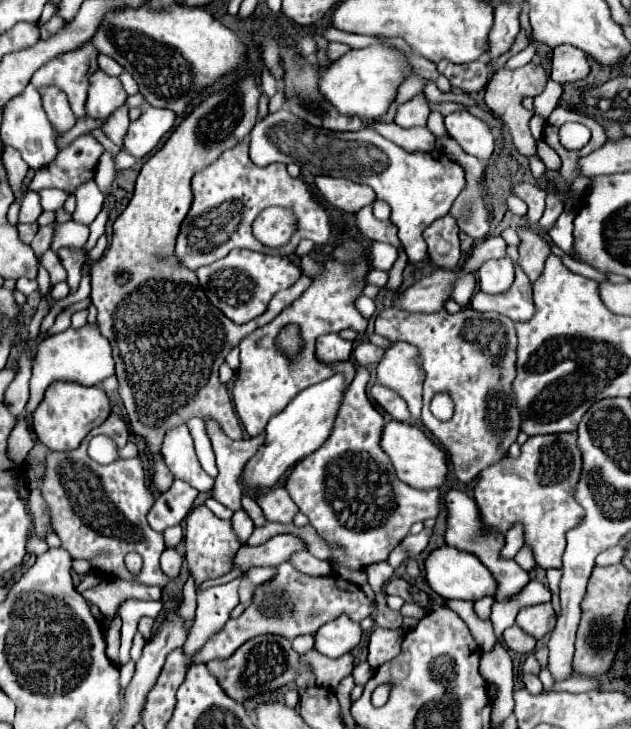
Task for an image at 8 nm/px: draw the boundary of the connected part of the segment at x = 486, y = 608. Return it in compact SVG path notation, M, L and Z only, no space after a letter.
M484 596L484 598L480 598L480 600L474 602L474 610L476 610L476 614L478 614L480 618L490 618L490 608L492 608L492 604L494 604L494 598L492 598L492 596Z

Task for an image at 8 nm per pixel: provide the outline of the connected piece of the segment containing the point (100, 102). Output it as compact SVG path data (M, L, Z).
M96 72L90 78L86 112L92 118L106 118L116 108L120 108L124 102L126 102L126 92L124 92L119 78L108 76L104 72Z

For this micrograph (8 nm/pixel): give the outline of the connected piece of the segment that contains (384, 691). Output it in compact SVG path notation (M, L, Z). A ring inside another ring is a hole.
M380 684L374 692L372 692L372 704L374 706L384 706L386 704L386 700L388 700L388 696L390 696L390 684Z

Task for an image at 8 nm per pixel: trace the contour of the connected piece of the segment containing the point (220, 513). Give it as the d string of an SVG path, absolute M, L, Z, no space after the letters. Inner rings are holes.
M208 498L208 500L206 500L206 506L208 506L218 518L232 518L232 514L234 514L230 508L226 508L224 504L220 504L220 502L214 500L214 498Z

